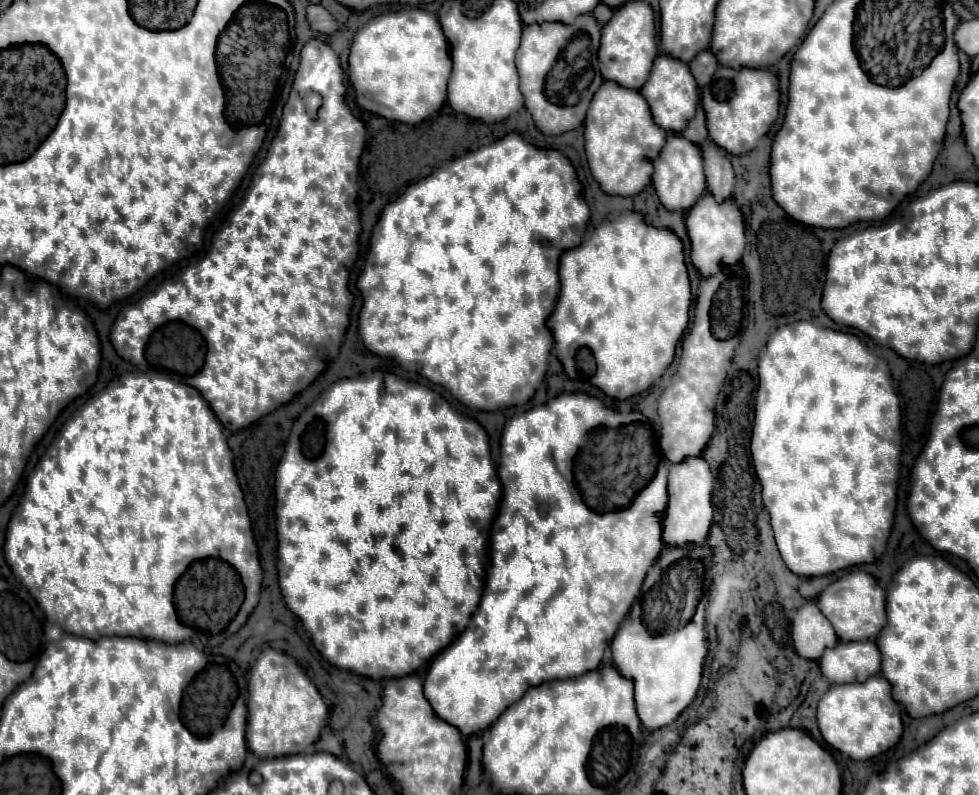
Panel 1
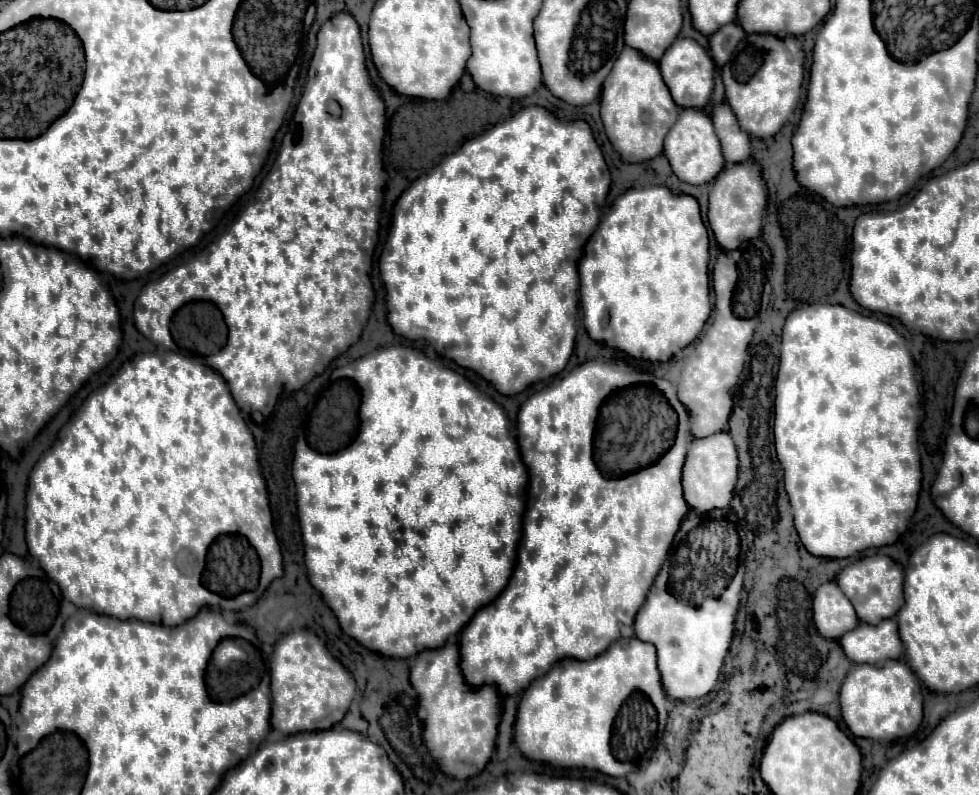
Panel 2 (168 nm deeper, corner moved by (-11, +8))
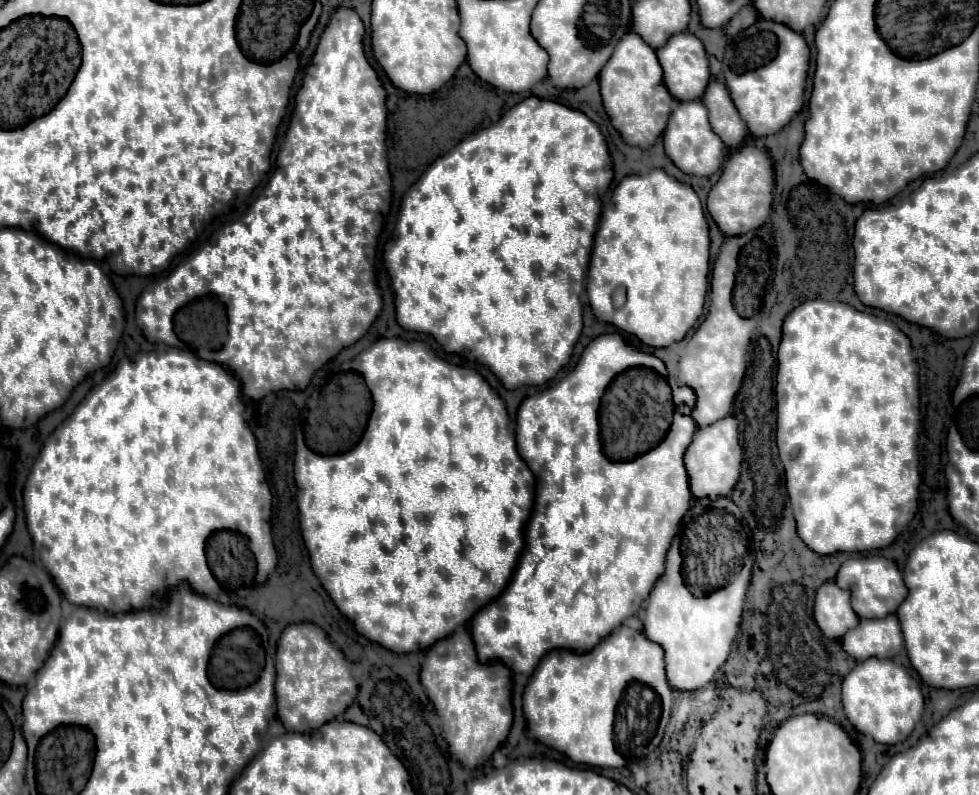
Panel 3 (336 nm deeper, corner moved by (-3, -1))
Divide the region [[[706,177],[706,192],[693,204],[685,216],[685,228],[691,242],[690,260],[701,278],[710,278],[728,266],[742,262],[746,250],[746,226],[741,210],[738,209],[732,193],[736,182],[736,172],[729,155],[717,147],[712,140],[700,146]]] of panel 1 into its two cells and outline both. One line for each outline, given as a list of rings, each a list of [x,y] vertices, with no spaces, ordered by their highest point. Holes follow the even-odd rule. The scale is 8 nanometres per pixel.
[[[707,140],[700,146],[706,177],[706,193],[713,195],[717,202],[722,203],[732,199],[736,172],[732,167],[729,155],[717,147],[712,140]]]
[[[705,192],[686,212],[685,228],[691,242],[690,260],[701,278],[710,278],[724,268],[742,262],[746,250],[746,226],[734,199],[719,203]]]

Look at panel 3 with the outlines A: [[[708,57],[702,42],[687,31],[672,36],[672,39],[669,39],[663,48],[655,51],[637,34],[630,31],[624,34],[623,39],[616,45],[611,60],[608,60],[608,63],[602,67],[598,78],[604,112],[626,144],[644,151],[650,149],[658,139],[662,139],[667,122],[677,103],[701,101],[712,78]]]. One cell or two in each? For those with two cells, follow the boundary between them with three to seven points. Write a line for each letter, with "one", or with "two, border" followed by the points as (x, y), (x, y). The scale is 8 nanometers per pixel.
A: two, border (655, 50), (657, 61), (662, 70), (662, 83), (677, 102)

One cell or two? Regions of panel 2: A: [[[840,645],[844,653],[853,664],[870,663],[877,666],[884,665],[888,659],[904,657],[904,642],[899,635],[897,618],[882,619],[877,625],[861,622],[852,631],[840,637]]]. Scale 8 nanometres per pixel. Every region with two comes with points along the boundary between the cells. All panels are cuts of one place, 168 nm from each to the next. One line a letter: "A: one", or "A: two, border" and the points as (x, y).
A: one

